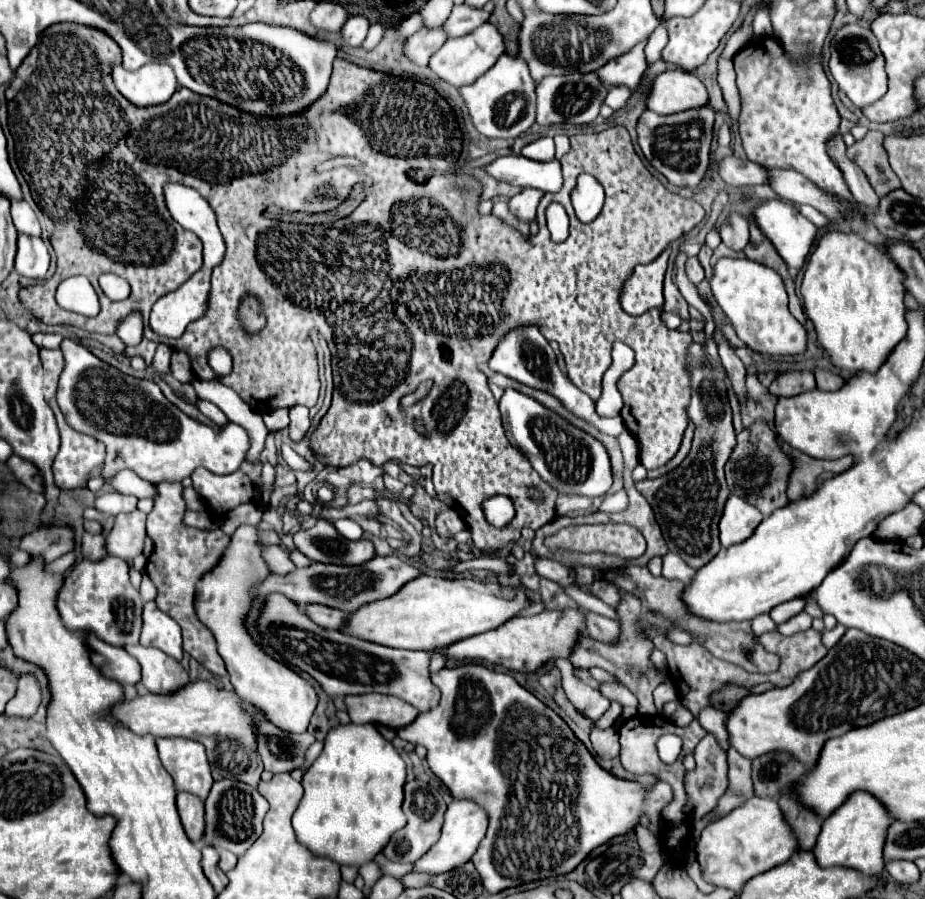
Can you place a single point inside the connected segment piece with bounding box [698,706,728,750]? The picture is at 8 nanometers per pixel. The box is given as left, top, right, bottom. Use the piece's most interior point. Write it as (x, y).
(712, 720)

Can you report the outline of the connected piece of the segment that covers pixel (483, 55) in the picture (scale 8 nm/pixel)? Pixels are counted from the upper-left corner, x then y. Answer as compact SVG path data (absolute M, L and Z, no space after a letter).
M482 24L480 28L476 28L472 34L466 34L462 38L450 38L432 58L430 58L430 64L428 68L438 76L442 78L444 82L448 82L450 86L466 86L466 84L472 84L478 76L482 76L484 72L484 66L490 64L494 66L494 62L498 60L498 56L504 52L504 42L502 42L502 36L500 32L490 24Z

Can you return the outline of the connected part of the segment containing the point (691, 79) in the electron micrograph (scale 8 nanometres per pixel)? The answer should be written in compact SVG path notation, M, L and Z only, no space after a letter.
M664 70L652 82L646 108L656 114L674 114L704 106L706 100L706 88L694 74L684 70Z

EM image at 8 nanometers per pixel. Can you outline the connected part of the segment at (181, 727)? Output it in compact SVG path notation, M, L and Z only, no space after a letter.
M192 682L170 696L136 696L132 700L122 700L110 708L110 714L124 722L128 730L138 736L152 734L154 738L192 738L206 746L210 766L218 770L224 778L240 780L250 786L258 786L262 774L262 760L256 752L254 742L254 722L260 714L244 712L244 702L226 690L218 690L210 682Z

